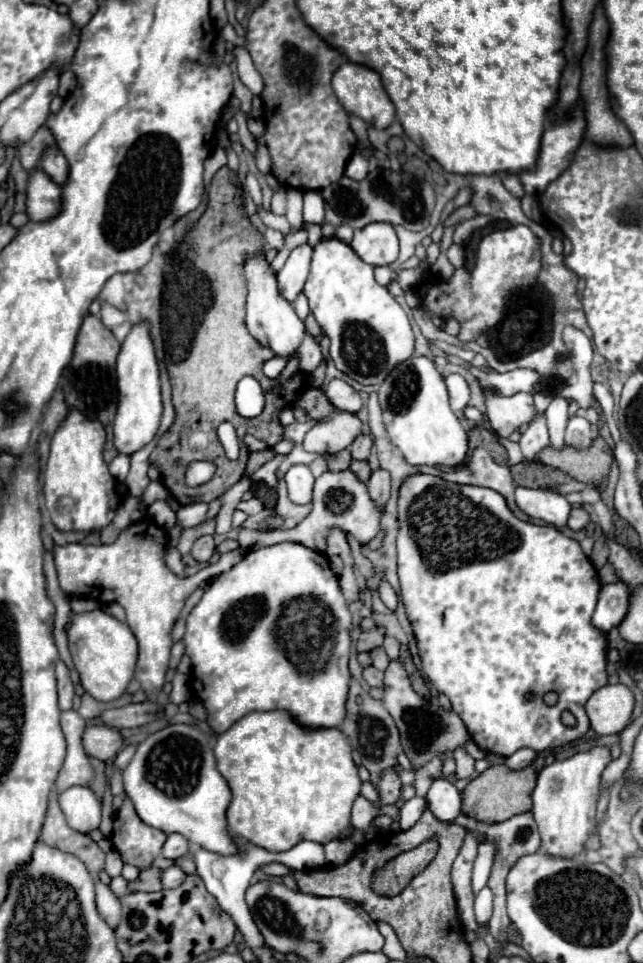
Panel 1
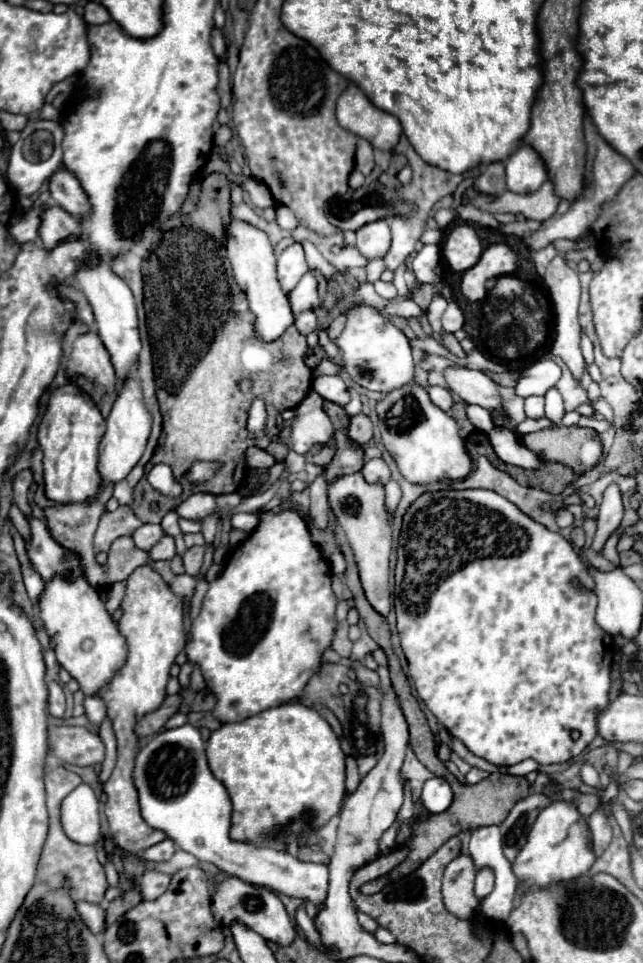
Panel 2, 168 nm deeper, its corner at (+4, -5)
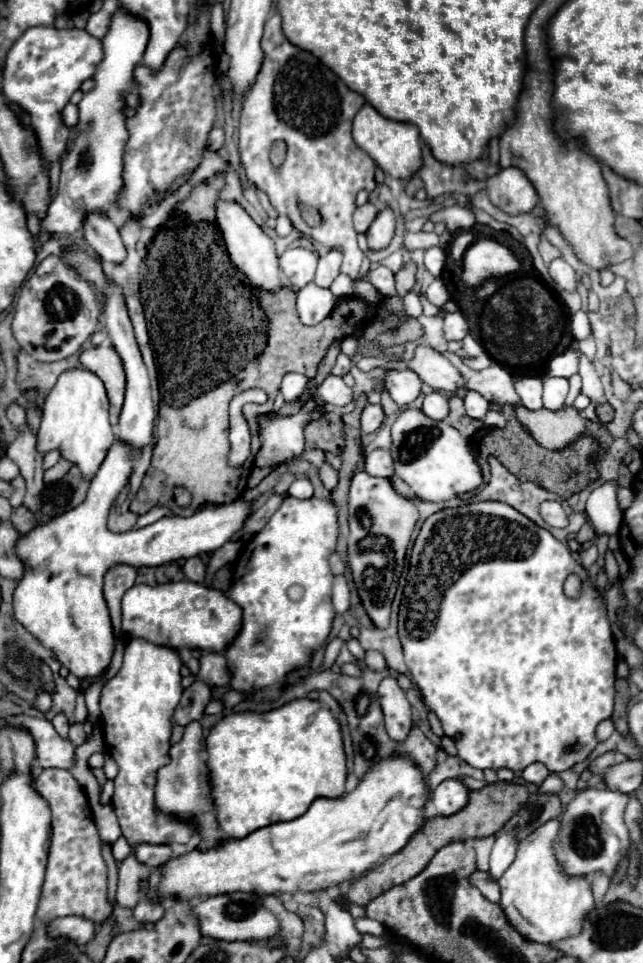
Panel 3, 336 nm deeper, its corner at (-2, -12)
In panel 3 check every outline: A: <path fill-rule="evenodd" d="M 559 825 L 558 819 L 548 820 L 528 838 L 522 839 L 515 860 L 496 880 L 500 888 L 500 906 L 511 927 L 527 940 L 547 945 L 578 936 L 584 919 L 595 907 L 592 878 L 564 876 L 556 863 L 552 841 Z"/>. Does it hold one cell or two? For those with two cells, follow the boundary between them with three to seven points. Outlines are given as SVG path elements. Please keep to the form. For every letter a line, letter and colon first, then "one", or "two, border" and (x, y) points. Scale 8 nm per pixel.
A: one

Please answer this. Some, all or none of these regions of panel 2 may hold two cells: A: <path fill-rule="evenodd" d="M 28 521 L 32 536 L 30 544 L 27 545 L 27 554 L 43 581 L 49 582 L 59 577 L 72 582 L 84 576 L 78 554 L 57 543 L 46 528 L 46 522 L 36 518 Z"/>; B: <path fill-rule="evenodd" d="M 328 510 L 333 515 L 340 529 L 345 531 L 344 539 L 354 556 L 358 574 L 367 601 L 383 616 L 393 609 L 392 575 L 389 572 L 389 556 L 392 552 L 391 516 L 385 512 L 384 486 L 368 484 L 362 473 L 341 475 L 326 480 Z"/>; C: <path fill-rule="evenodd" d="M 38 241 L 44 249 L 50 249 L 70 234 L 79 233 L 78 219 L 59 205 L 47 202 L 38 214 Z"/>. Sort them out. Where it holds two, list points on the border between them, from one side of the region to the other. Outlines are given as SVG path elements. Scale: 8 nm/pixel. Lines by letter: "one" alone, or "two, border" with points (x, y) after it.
A: one
B: one
C: one

